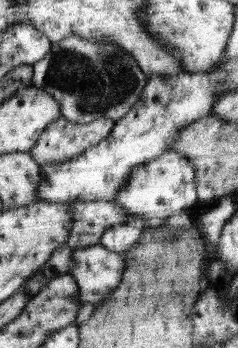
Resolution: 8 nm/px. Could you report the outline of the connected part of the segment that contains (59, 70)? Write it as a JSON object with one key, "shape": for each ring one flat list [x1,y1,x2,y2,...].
{"shape":[[72,35,60,43,52,44,51,51,39,62,33,63,32,86,52,95,60,103,63,117,74,123,88,123,98,118,116,121,123,118,143,95,147,77,136,58,111,41,95,41]]}

